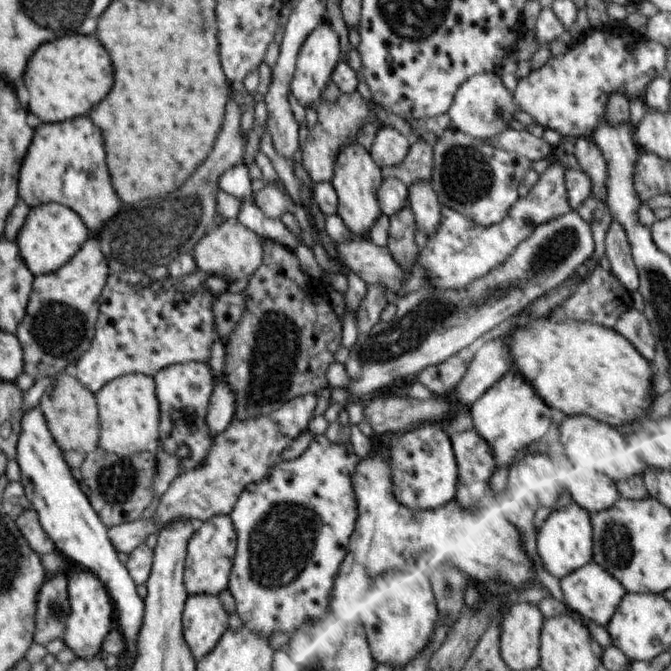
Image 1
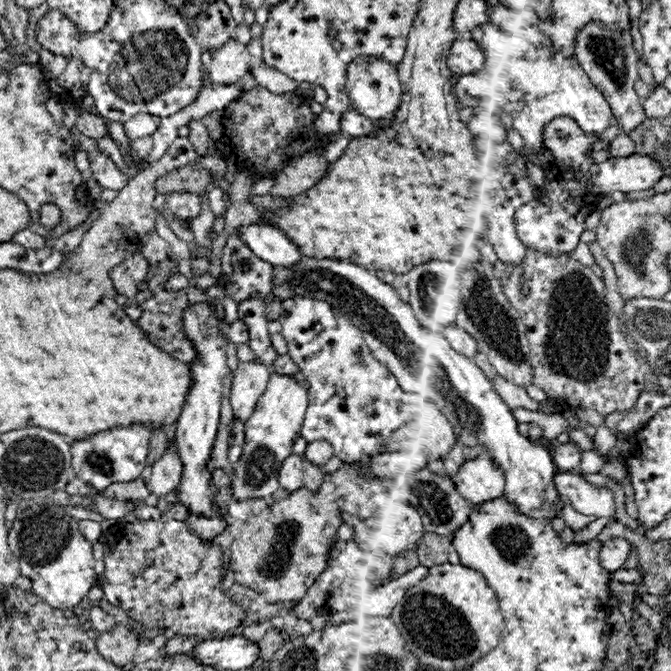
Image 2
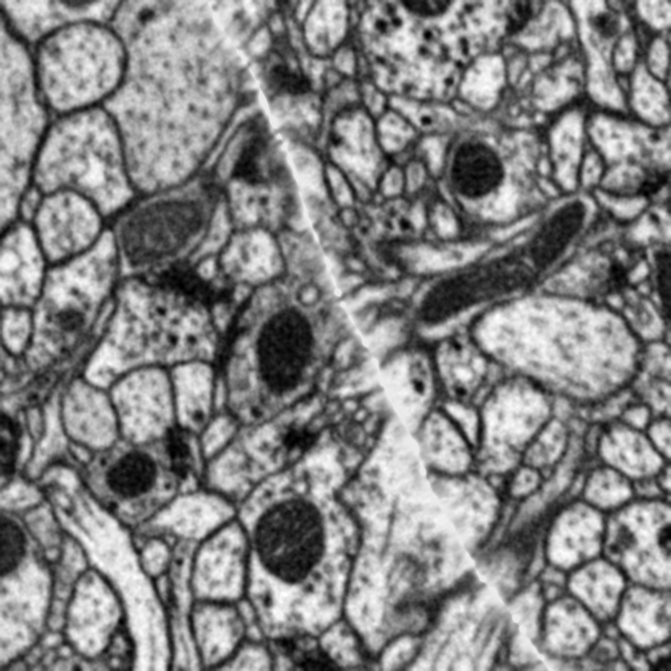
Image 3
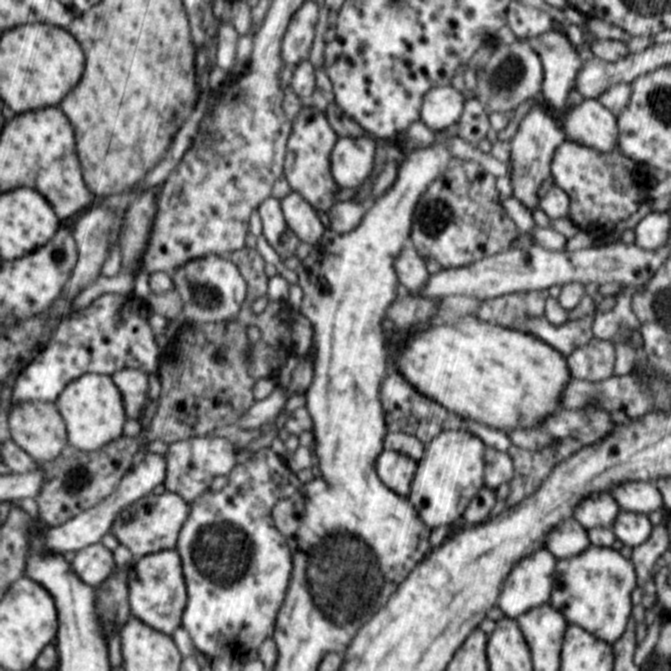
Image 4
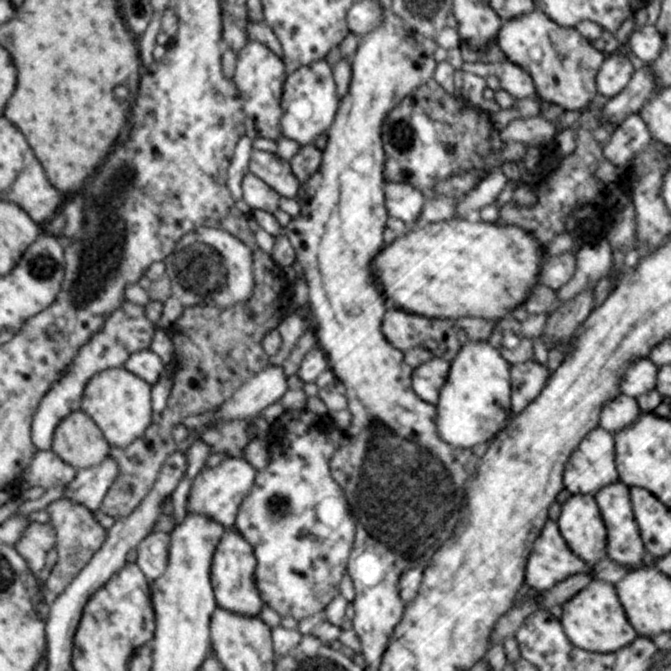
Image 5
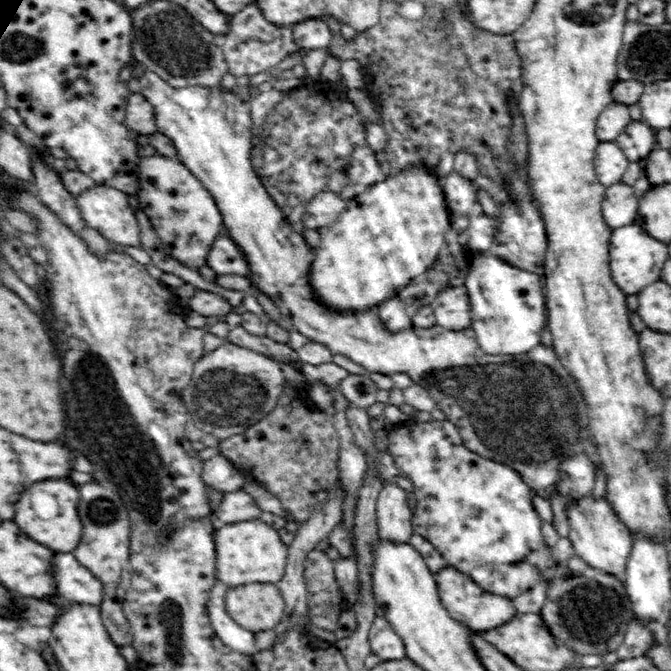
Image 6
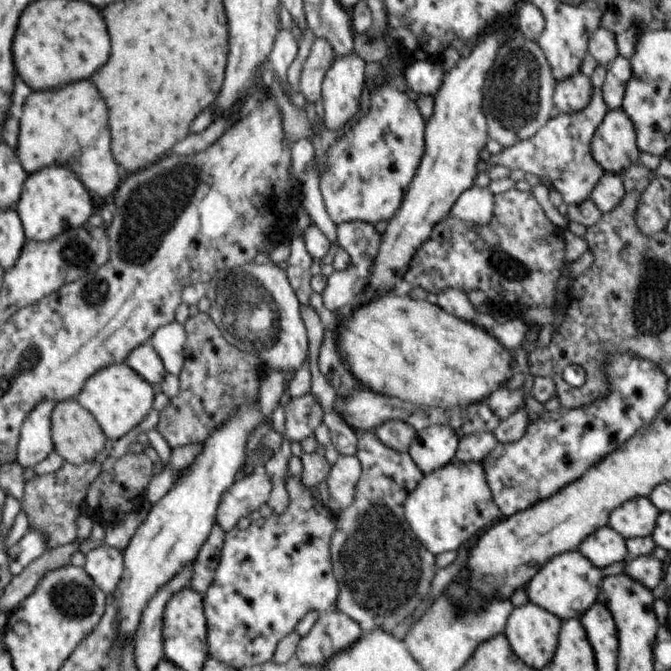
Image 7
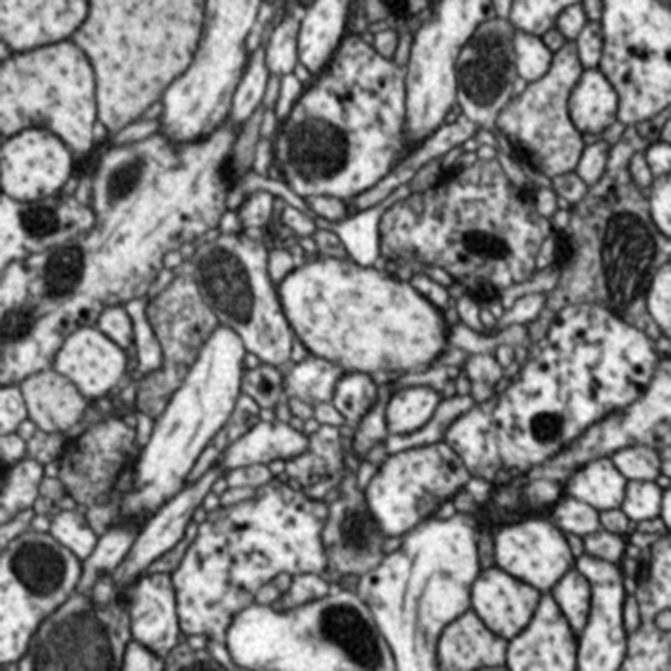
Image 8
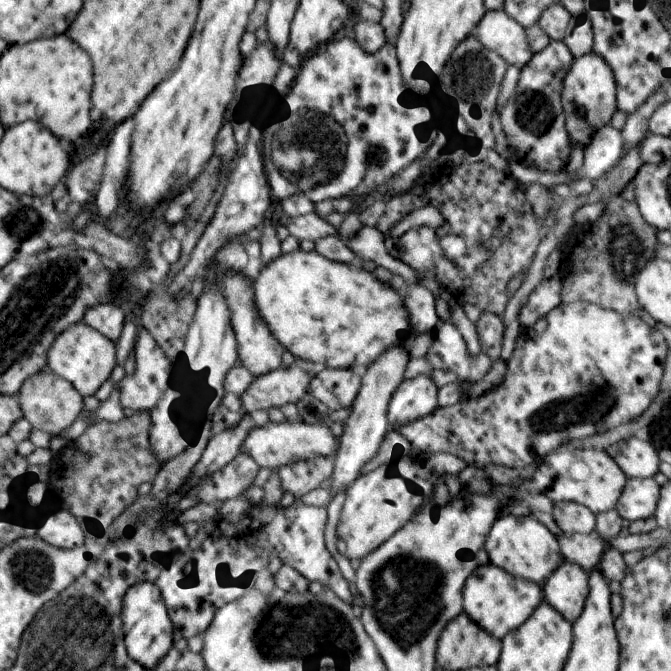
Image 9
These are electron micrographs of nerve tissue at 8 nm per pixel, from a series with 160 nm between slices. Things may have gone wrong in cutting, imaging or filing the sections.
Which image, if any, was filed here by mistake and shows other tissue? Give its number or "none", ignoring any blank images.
2

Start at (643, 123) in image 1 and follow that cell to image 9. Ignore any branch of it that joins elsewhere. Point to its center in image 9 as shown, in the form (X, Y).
(498, 31)

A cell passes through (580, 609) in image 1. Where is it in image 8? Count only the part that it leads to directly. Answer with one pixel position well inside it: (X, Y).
(542, 658)

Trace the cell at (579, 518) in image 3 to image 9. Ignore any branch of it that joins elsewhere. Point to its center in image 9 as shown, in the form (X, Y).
(522, 545)

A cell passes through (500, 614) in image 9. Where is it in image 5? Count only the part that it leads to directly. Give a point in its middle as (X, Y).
(581, 525)

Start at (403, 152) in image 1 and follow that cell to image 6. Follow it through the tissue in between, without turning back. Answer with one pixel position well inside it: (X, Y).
(183, 212)

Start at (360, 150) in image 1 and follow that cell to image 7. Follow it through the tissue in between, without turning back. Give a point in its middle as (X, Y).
(344, 85)

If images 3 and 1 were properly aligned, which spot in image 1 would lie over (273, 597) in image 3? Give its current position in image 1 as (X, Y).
(250, 604)

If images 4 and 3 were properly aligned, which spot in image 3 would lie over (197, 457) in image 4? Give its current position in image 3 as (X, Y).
(248, 445)

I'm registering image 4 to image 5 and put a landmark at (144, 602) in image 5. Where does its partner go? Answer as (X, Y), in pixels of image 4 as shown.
(58, 606)

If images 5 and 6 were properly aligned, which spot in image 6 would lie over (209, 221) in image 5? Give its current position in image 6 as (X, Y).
(193, 353)

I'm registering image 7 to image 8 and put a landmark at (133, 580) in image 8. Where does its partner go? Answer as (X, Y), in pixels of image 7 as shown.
(156, 613)

